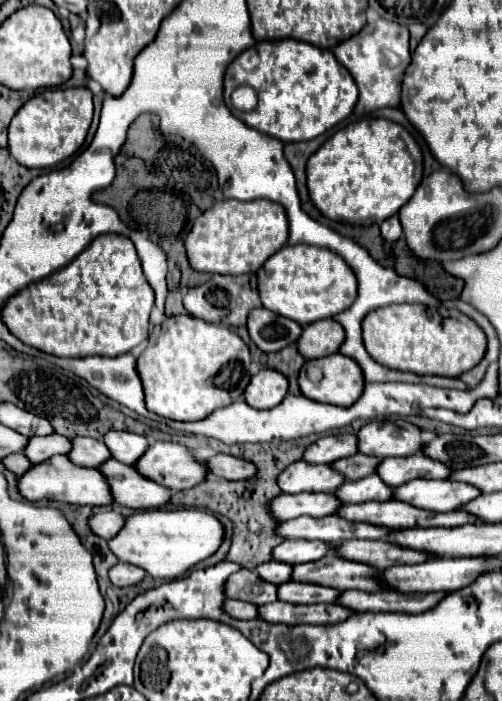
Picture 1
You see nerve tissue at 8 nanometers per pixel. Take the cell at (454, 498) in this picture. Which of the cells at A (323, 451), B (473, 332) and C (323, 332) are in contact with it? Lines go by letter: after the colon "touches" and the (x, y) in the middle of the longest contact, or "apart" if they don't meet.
A: apart
B: apart
C: apart

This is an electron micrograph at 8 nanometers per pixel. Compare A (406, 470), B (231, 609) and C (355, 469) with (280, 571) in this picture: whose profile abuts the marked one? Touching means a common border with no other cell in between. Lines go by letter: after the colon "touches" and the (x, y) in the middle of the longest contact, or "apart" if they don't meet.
A: apart
B: apart
C: apart

